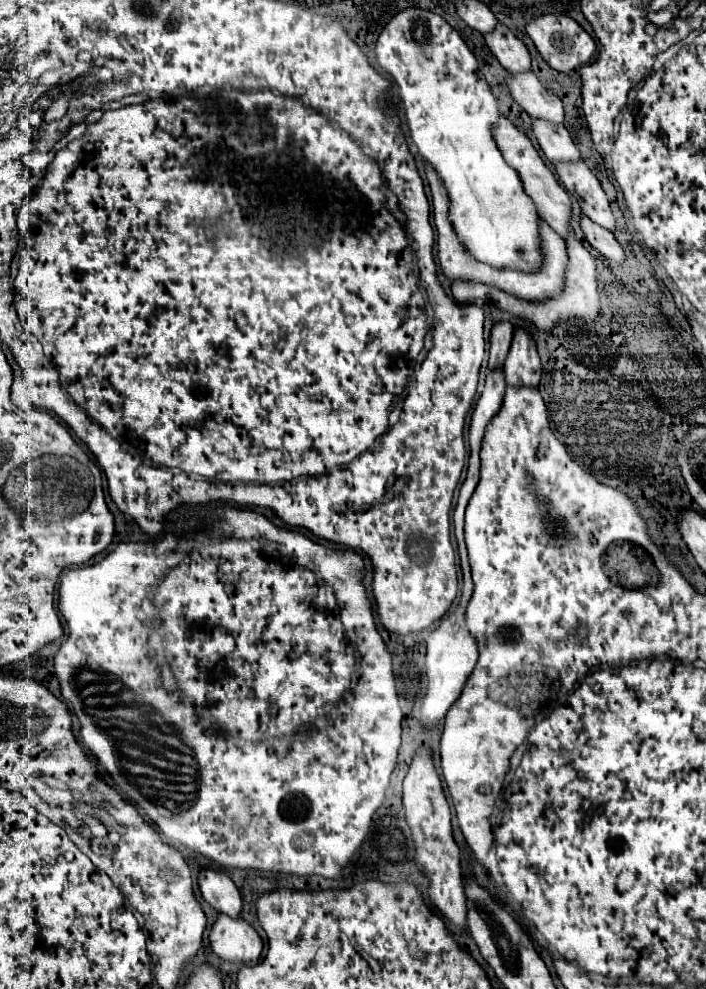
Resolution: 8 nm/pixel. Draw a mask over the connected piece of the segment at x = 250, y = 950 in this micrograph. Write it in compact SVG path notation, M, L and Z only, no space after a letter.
M218 915L212 931L210 931L212 951L226 961L242 961L242 963L258 963L262 953L262 939L254 931L254 927L242 917L230 919L226 915Z

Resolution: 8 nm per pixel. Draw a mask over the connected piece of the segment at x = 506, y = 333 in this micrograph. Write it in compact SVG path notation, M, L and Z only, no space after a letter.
M498 321L492 325L490 331L490 353L488 353L488 367L496 369L504 365L504 359L508 355L510 343L512 343L514 327L510 321Z

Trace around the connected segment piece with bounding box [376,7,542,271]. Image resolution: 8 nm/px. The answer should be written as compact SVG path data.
M408 7L406 11L400 11L400 15L394 15L394 19L390 19L390 23L386 23L386 27L382 29L382 35L376 43L376 59L394 83L398 107L404 109L406 125L420 157L436 167L440 179L448 189L450 221L454 223L454 229L468 251L476 259L490 263L492 267L536 271L542 261L538 251L540 217L534 201L524 193L518 173L510 165L506 165L502 153L494 143L492 127L500 117L500 109L488 83L478 73L476 57L462 41L458 31L454 31L440 15L428 9Z

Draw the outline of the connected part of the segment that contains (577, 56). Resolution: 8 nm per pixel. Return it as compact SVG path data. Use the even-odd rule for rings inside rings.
M566 15L536 17L536 19L526 23L526 33L534 41L536 49L544 57L544 61L562 73L568 73L570 69L580 69L582 65L586 65L592 59L592 55L596 51L594 39L574 19L570 19Z

